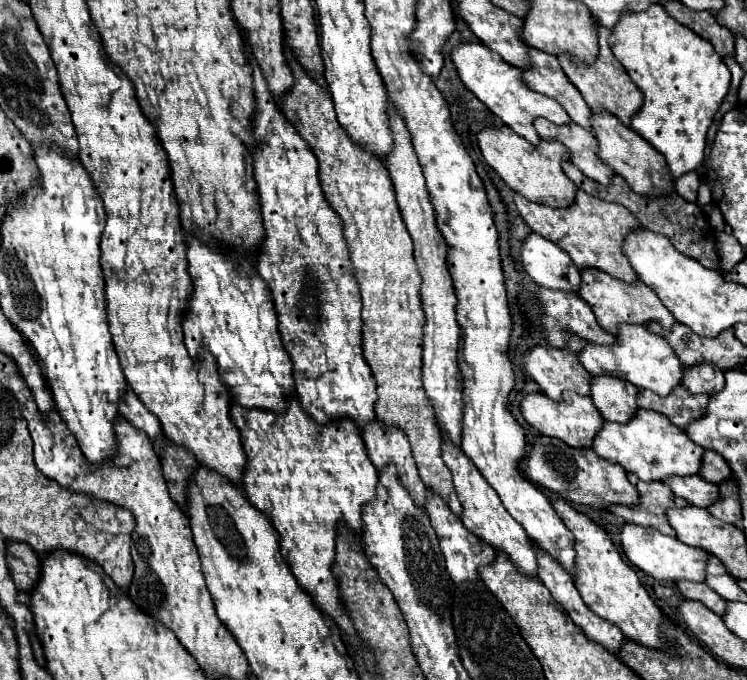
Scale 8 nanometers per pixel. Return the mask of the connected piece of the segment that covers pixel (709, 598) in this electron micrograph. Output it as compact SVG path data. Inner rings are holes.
M678 580L676 582L682 596L688 598L688 600L698 600L702 602L704 606L708 606L714 614L722 616L724 614L724 606L726 606L726 600L722 596L718 596L706 582L690 582L690 580Z

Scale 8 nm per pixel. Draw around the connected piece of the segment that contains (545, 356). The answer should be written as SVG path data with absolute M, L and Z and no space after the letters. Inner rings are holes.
M568 334L568 342L564 348L552 348L552 346L534 346L524 352L524 368L530 374L530 378L542 388L546 396L552 400L560 400L562 392L576 392L576 394L590 394L590 378L588 372L584 372L584 366L578 362L578 352L584 348L584 340L576 334Z

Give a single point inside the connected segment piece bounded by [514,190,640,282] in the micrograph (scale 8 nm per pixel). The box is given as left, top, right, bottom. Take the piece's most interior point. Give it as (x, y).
(590, 231)

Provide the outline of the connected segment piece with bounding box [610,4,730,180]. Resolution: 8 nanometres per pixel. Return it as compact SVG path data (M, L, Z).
M660 4L638 14L626 12L612 30L610 46L644 94L644 104L630 126L666 158L674 180L696 170L704 162L706 132L730 88L722 56L708 40L670 18Z

